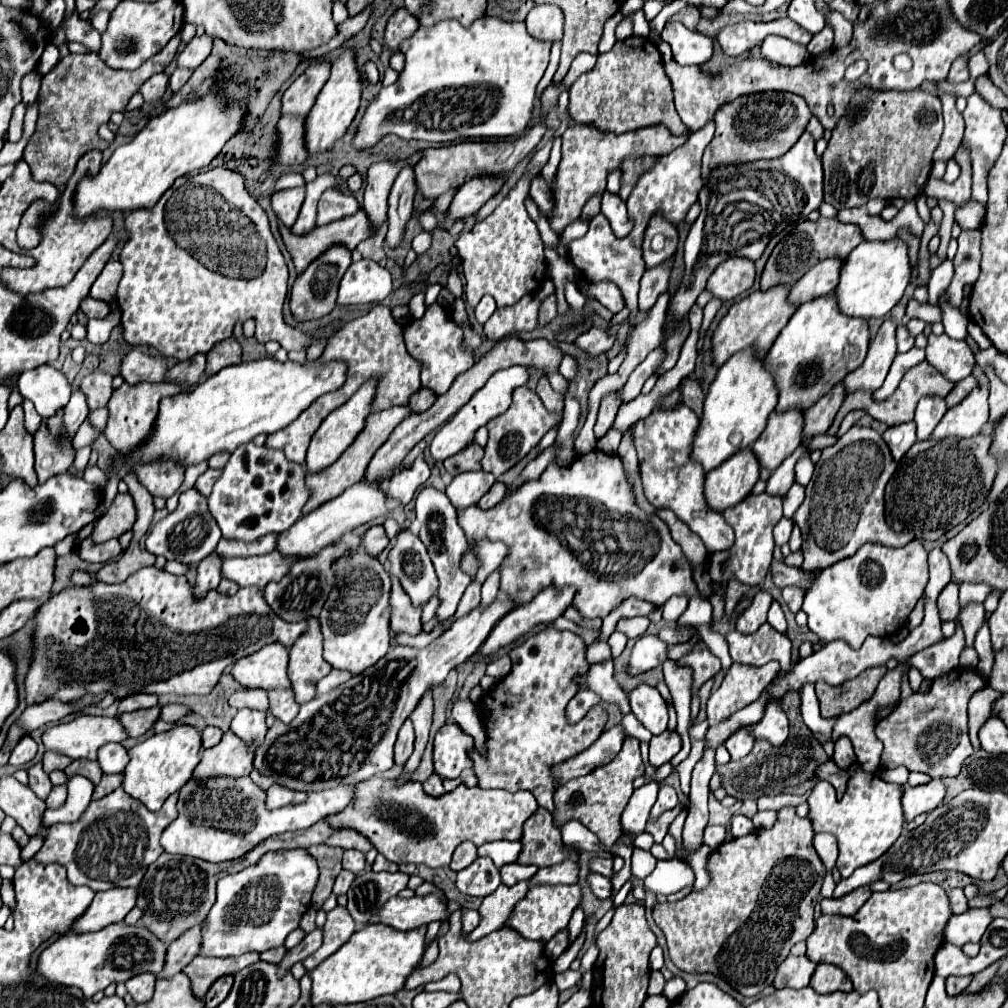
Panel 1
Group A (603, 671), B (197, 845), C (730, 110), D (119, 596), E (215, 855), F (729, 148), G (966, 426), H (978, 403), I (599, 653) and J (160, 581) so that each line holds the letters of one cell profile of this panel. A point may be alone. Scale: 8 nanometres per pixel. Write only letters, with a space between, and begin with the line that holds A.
A
B E
C F
D J
G H
I

